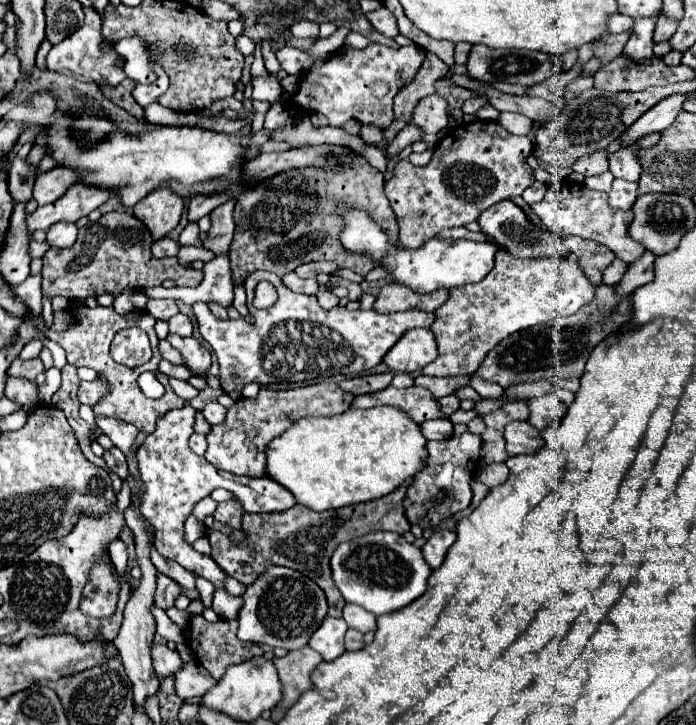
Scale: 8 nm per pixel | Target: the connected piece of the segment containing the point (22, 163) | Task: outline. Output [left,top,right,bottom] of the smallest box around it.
[9,158,35,202]

